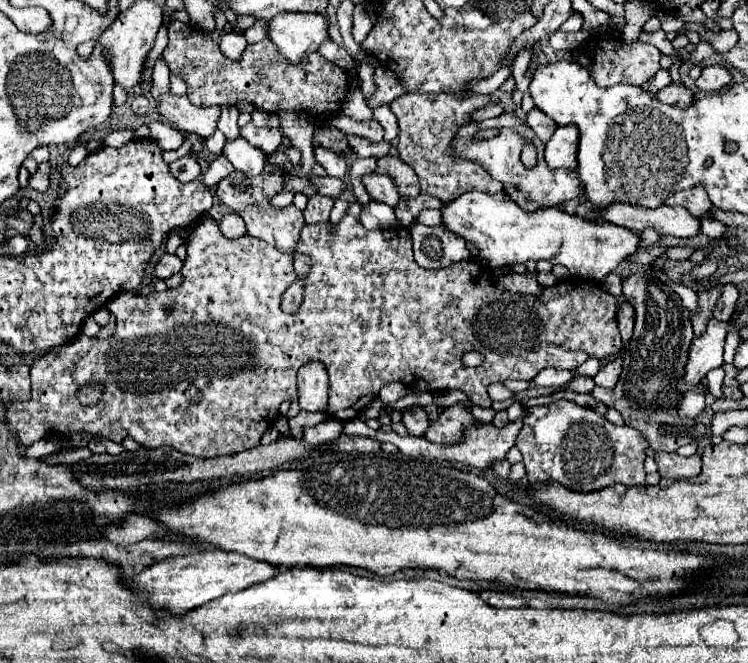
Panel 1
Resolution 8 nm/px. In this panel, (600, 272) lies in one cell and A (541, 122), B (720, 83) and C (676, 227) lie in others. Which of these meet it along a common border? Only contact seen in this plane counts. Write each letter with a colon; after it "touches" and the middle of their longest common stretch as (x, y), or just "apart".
A: apart
B: apart
C: touches (622, 226)

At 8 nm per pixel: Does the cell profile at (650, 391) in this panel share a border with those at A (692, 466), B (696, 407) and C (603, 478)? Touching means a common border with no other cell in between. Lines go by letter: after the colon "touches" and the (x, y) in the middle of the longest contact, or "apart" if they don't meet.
A: touches (666, 451)
B: touches (682, 416)
C: touches (638, 431)

